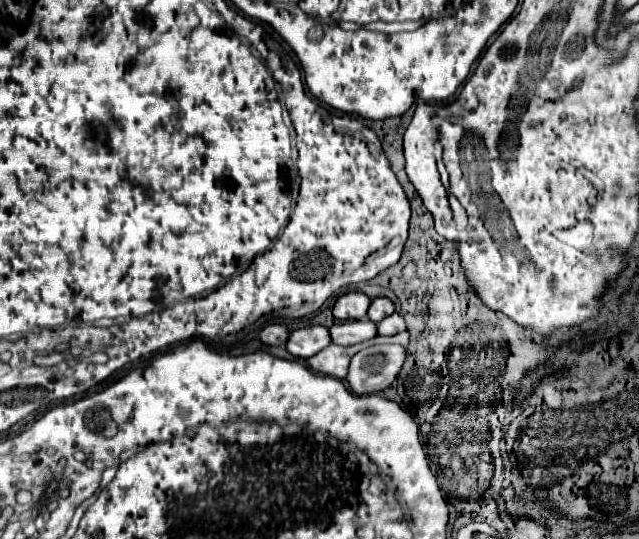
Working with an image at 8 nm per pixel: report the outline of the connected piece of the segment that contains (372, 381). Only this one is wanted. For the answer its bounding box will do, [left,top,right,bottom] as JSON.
[347,346,405,394]

